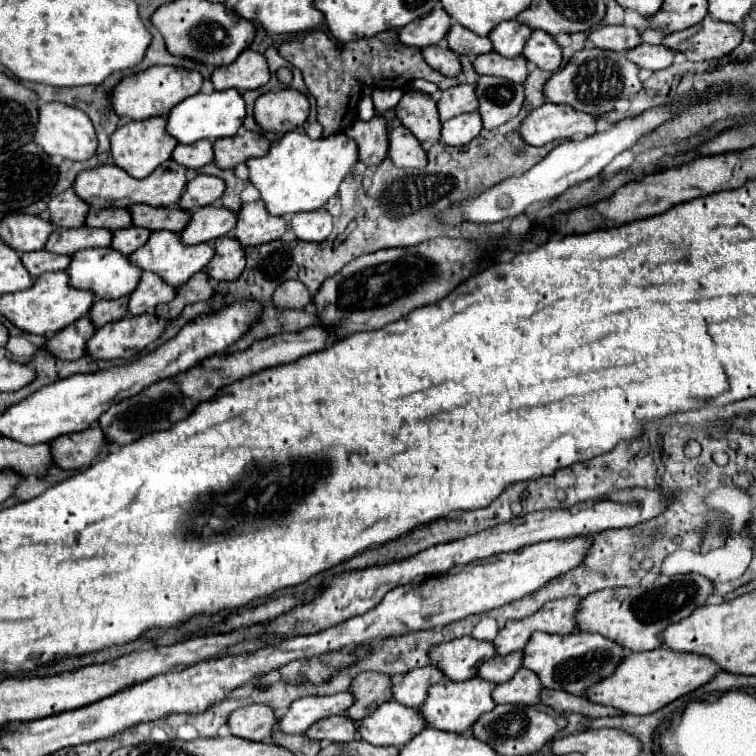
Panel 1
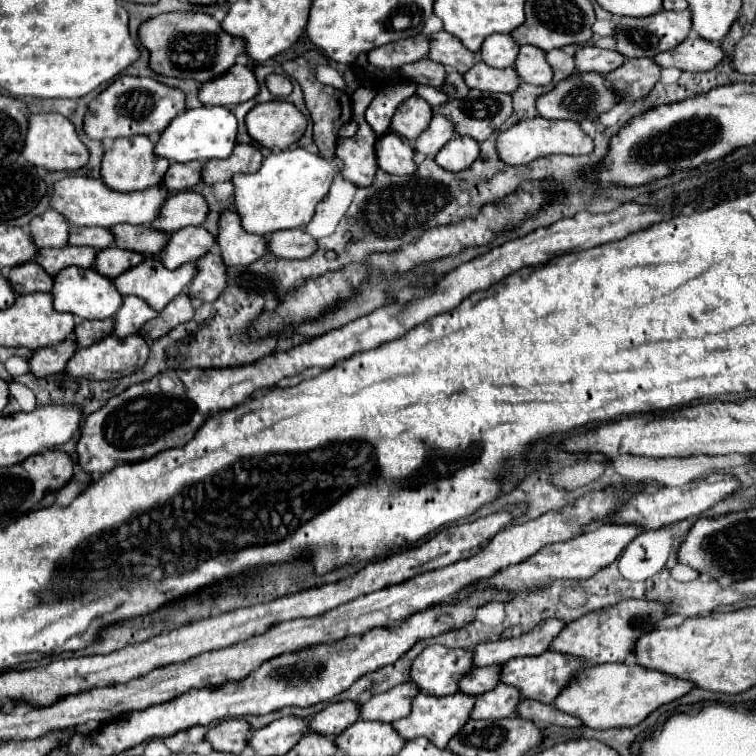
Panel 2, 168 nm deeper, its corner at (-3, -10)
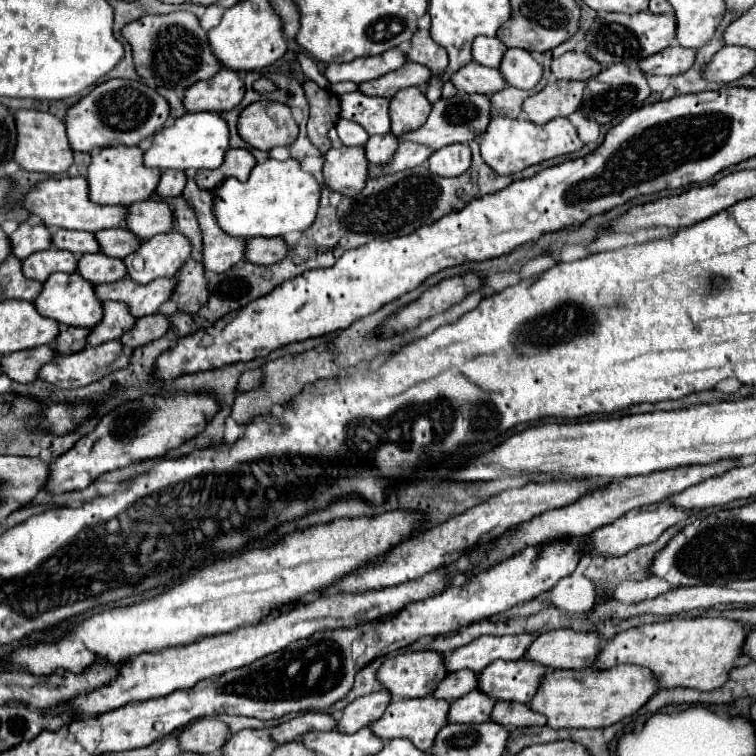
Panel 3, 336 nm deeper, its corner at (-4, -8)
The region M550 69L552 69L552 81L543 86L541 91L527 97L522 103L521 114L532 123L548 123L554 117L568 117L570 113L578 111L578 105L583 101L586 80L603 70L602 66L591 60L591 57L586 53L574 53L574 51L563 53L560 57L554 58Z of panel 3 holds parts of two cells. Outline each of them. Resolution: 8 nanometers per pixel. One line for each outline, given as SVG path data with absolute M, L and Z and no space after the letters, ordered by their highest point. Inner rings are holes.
M563 53L560 57L554 58L550 64L552 77L555 80L581 81L586 82L590 77L600 73L602 66L591 60L586 53Z
M552 79L541 91L525 99L521 114L536 124L548 123L554 117L568 117L578 111L585 89L585 82Z

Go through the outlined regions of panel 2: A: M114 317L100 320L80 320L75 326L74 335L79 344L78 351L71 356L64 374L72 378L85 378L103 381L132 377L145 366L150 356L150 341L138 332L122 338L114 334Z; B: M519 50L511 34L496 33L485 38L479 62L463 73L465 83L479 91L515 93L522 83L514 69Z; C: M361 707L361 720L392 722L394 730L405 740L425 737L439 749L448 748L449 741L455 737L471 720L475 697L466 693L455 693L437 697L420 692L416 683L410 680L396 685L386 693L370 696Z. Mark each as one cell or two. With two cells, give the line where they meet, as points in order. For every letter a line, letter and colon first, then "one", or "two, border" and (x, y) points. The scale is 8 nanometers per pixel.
A: two, border (113, 334), (109, 333), (88, 346), (79, 347)
B: two, border (480, 60), (490, 66), (497, 66), (499, 68), (513, 67)
C: two, border (419, 691), (412, 699), (410, 712), (406, 716), (392, 722)

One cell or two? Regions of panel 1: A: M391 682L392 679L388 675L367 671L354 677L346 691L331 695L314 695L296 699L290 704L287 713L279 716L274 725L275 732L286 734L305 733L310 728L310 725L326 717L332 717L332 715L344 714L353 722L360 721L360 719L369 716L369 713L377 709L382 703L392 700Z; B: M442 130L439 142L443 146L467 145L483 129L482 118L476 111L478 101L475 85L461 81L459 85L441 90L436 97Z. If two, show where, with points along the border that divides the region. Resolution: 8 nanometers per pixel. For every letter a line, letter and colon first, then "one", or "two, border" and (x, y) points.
A: two, border (347, 689), (352, 695), (352, 704), (344, 713)
B: two, border (475, 111), (472, 110), (458, 114), (442, 124)

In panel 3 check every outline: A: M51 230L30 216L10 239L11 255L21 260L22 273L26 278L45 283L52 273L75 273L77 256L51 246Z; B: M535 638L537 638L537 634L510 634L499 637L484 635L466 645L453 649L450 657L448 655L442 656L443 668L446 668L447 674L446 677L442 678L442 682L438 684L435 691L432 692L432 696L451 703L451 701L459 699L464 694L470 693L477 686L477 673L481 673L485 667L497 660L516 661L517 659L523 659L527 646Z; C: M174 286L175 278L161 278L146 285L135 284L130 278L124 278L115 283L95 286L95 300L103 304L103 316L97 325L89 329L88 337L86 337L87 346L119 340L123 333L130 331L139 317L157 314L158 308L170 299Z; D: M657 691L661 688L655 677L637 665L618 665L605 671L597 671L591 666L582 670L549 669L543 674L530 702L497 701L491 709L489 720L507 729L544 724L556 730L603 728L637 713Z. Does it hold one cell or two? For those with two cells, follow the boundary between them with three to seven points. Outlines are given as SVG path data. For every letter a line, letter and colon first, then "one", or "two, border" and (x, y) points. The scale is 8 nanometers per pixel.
A: two, border (51, 247), (38, 250), (21, 260)
B: two, border (447, 673), (460, 668), (470, 669), (476, 673)
C: two, border (104, 304), (107, 300), (116, 300), (123, 303), (126, 306), (126, 310), (135, 319)
D: two, border (527, 704), (532, 710), (539, 712), (546, 719), (545, 723)

